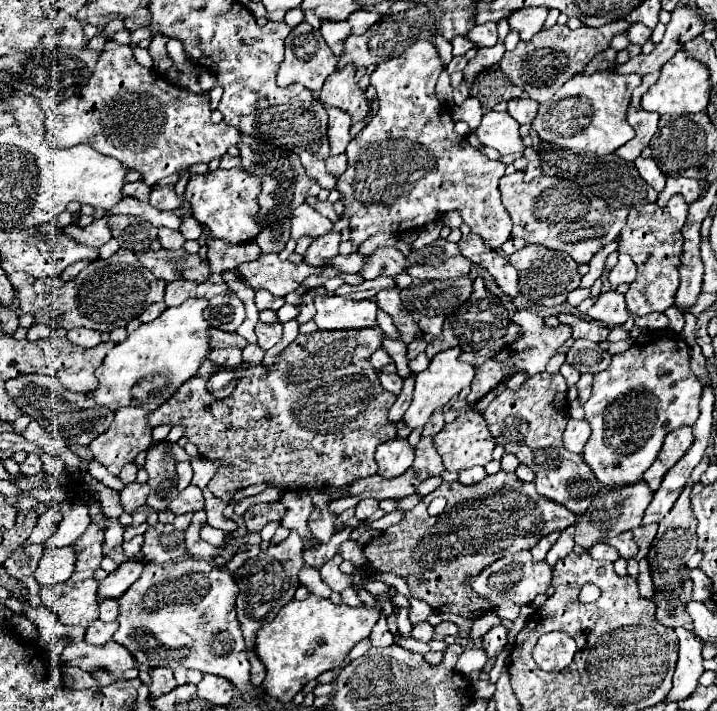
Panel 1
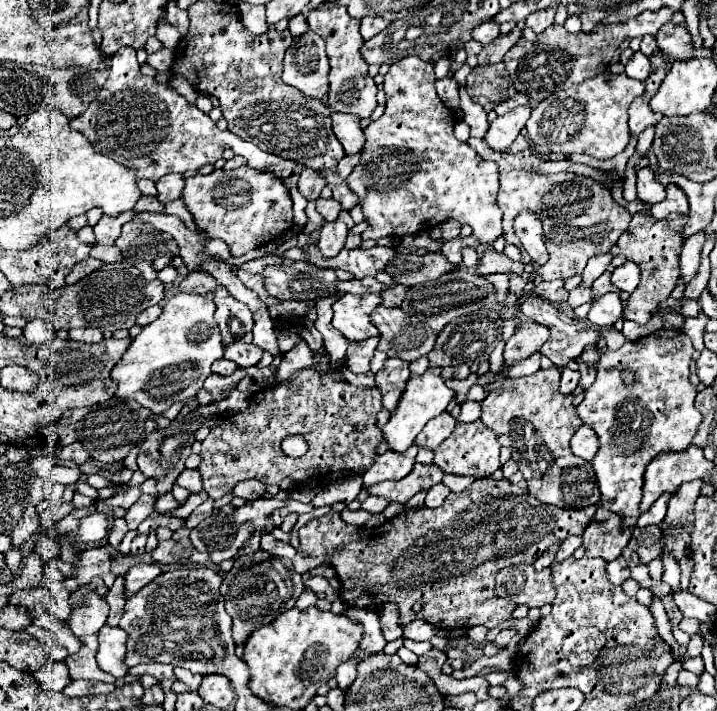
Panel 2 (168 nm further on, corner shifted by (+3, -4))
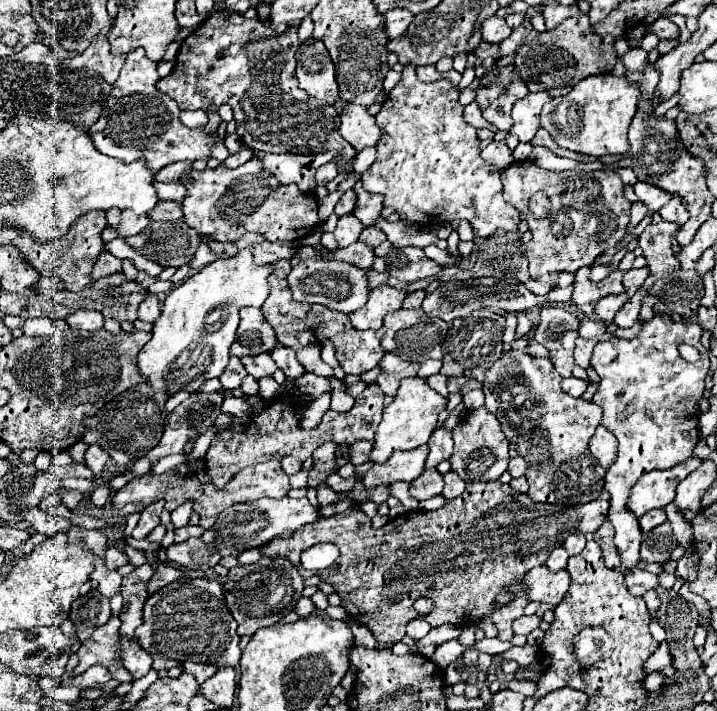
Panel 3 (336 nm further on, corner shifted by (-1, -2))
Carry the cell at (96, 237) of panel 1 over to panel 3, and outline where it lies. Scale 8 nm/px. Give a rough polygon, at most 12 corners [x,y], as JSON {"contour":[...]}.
{"contour":[[124,211],[118,231],[138,235],[150,225],[148,215]]}

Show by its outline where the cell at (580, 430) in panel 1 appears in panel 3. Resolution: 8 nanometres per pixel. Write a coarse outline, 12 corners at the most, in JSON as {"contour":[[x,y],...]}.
{"contour":[[598,425],[590,451],[608,469],[616,461],[616,437]]}

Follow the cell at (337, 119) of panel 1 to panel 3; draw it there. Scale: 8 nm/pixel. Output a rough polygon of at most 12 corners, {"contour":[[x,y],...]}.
{"contour":[[344,105],[340,135],[356,149],[376,145],[380,127],[362,105]]}

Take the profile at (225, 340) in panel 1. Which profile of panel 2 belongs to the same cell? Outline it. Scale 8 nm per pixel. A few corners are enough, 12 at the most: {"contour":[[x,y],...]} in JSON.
{"contour":[[230,343],[224,357],[238,367],[260,361],[262,349],[254,343]]}

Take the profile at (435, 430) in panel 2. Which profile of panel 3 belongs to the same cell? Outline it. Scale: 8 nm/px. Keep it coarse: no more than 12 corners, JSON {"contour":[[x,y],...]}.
{"contour":[[436,429],[428,441],[426,469],[452,457],[452,433]]}

